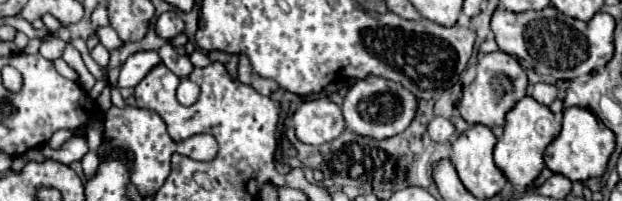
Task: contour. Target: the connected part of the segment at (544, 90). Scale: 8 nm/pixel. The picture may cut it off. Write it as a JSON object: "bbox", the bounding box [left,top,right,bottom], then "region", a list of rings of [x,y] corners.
{"bbox":[530,83,558,105],"region":[[[536,83],[530,97],[540,101],[542,105],[550,105],[558,95],[558,87],[556,85],[548,85],[548,83]]]}

